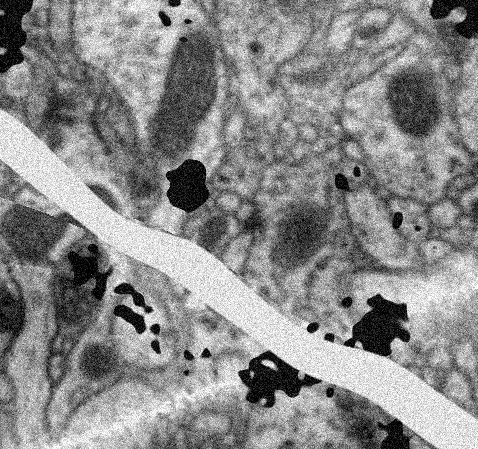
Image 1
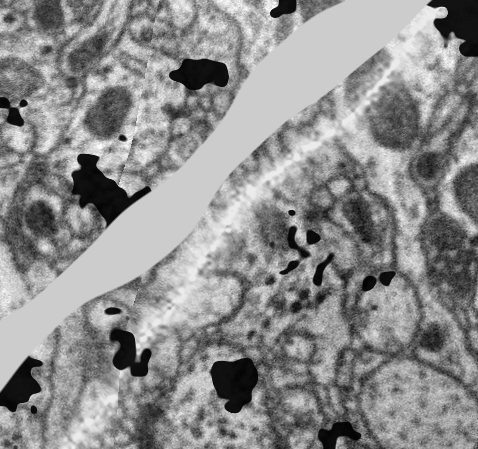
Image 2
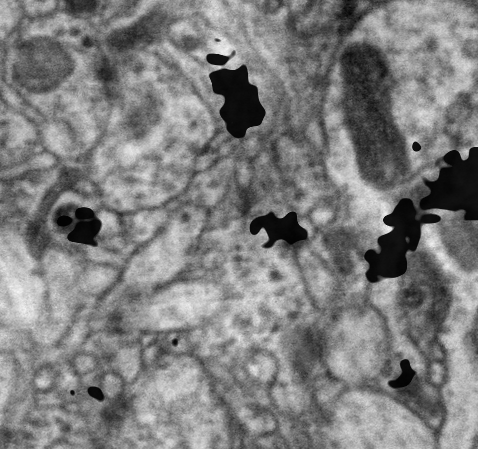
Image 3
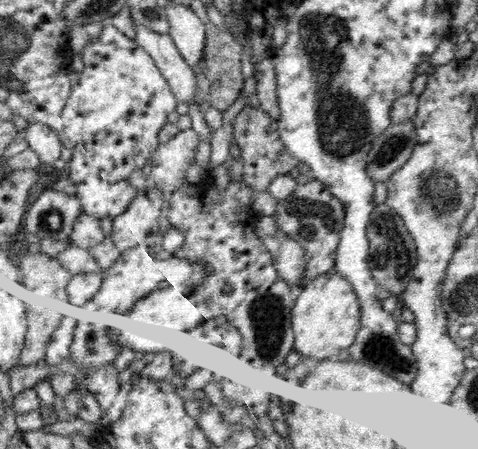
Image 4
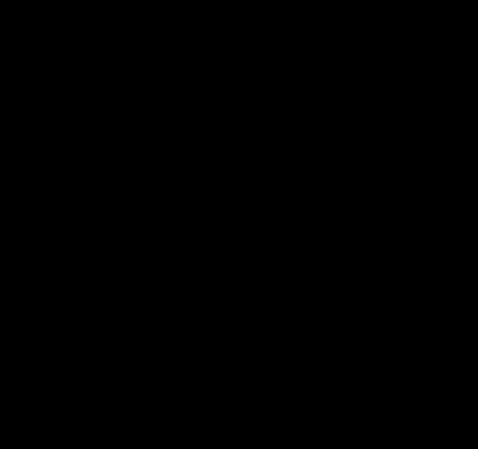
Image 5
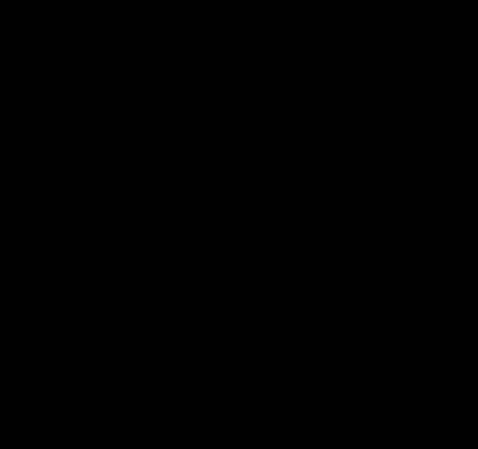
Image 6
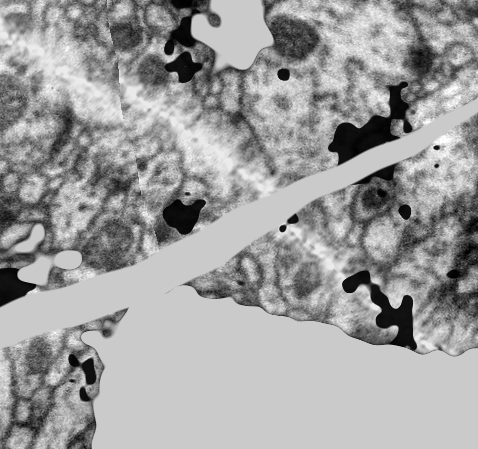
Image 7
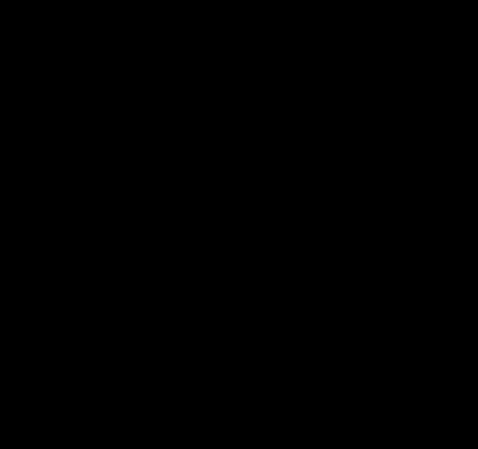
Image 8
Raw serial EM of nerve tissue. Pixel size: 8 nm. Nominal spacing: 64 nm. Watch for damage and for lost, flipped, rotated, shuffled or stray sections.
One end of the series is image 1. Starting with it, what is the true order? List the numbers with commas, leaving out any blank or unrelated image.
1, 2, 3, 4, 7

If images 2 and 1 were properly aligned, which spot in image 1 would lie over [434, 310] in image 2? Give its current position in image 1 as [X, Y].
[95, 333]

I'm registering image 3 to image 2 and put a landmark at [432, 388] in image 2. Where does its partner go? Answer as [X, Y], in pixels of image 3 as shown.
[388, 417]

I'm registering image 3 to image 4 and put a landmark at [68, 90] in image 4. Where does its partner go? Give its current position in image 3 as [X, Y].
[109, 116]

